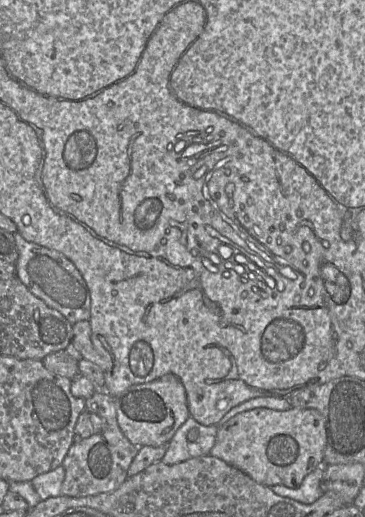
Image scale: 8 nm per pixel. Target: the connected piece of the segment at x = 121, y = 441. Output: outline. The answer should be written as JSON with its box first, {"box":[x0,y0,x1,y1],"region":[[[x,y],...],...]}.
{"box":[61,389,140,497],"region":[[[97,389],[92,396],[85,399],[85,404],[89,413],[95,413],[105,419],[106,428],[101,433],[74,442],[69,448],[62,463],[65,478],[61,494],[70,497],[84,497],[116,490],[128,478],[128,468],[140,448],[132,444],[121,431],[113,396]]]}

